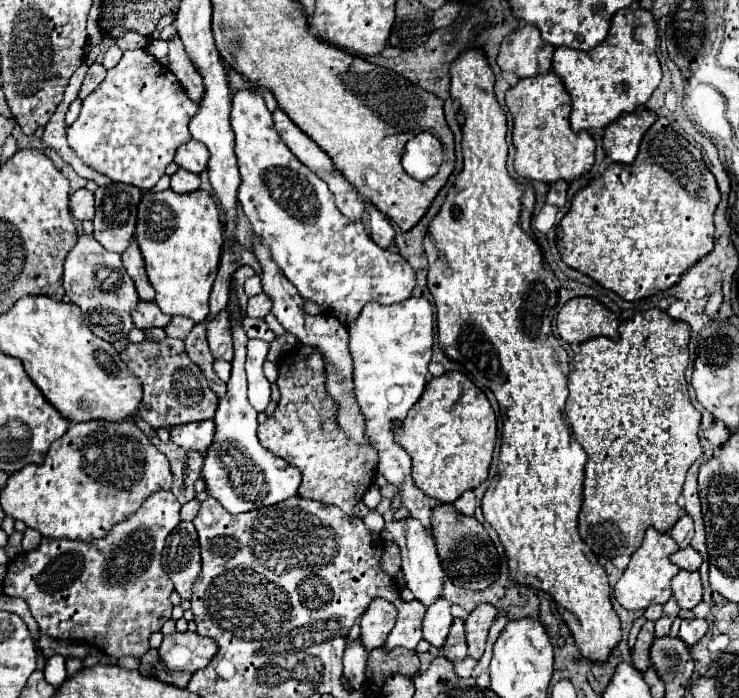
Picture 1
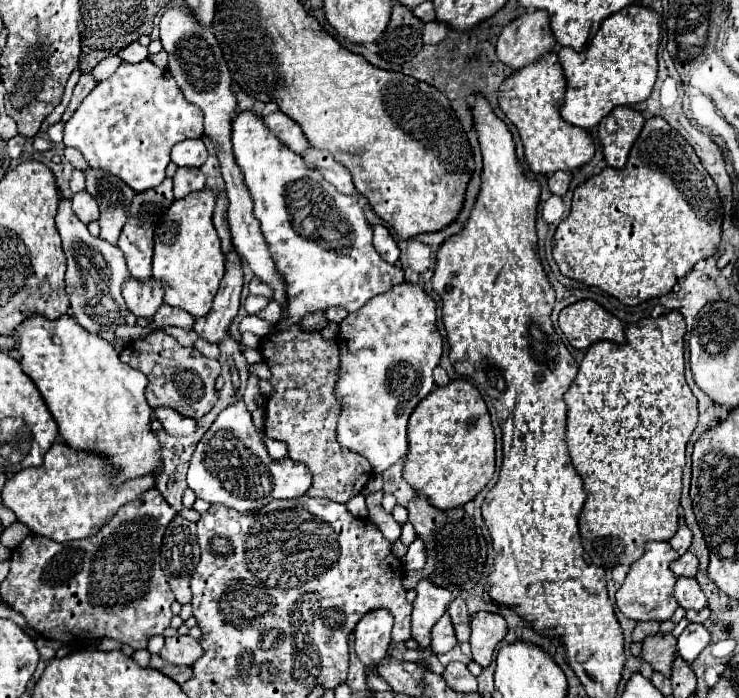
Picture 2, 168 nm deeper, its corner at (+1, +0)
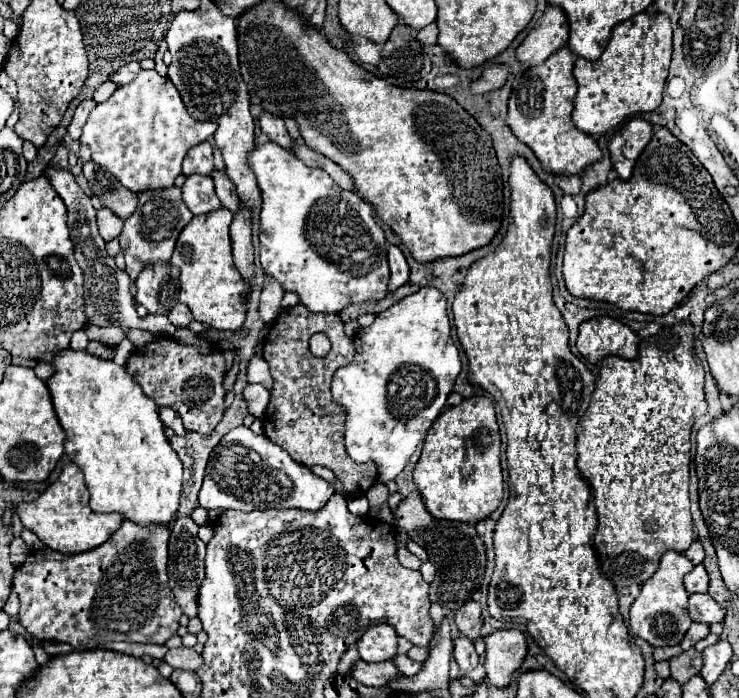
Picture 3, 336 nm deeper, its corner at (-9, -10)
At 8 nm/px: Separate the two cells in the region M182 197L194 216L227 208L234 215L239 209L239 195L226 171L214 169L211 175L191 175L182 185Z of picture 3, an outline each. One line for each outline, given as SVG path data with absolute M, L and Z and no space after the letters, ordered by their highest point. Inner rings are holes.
M214 169L211 172L211 179L213 179L214 187L217 197L221 201L222 207L227 208L234 215L239 209L239 195L236 191L235 184L226 176L226 171Z
M191 175L182 185L182 197L194 216L209 214L222 207L210 175Z

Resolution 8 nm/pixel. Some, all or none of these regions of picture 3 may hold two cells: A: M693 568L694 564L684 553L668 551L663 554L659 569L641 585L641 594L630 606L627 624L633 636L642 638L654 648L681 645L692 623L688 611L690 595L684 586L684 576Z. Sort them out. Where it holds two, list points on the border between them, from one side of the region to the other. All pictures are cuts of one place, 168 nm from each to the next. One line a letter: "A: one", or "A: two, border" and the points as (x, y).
A: one

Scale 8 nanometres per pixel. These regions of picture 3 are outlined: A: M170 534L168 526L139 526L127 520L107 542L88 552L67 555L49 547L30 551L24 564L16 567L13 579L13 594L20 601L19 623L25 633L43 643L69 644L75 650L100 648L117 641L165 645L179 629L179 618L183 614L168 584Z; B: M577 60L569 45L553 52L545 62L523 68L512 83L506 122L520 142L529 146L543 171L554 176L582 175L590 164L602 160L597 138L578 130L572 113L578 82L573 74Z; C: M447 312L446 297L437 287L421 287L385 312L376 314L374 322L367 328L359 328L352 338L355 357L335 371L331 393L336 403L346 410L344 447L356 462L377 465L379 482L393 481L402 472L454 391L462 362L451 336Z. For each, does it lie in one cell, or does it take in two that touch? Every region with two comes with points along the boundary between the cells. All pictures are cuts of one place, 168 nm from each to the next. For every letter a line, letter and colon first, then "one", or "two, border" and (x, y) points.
A: one
B: one
C: one

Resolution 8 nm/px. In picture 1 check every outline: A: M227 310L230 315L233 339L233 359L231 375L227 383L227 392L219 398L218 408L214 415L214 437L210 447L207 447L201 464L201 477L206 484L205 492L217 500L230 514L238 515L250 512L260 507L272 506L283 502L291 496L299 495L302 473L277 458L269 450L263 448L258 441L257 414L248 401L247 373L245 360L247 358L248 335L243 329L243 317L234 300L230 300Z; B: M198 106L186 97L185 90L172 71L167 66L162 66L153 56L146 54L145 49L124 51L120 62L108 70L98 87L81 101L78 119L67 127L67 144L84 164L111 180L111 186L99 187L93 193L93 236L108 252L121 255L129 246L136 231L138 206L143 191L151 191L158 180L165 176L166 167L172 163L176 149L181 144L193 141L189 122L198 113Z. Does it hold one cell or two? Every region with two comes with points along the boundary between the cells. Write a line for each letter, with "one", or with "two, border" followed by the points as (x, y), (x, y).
A: one
B: two, border (111, 181), (130, 183), (136, 185), (142, 191)

